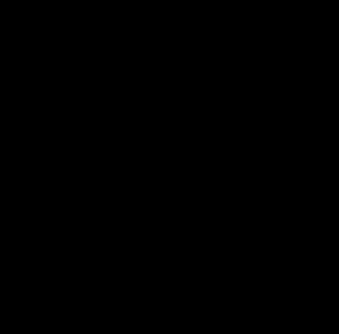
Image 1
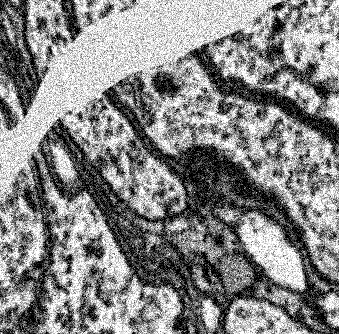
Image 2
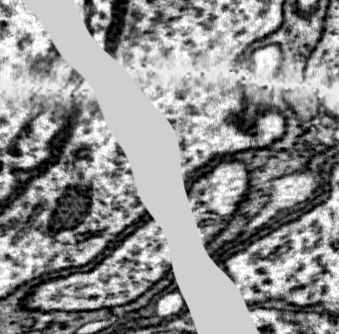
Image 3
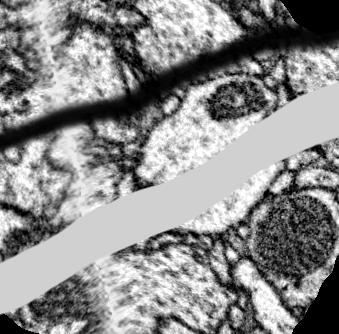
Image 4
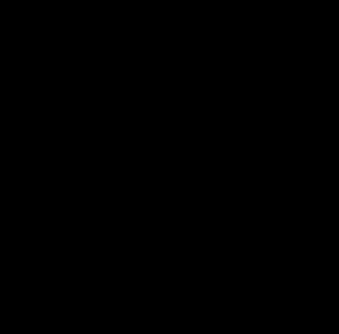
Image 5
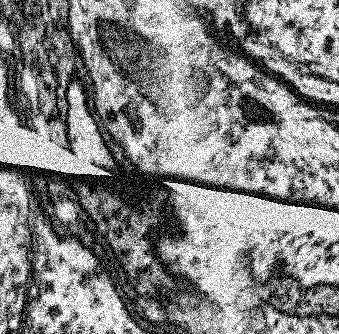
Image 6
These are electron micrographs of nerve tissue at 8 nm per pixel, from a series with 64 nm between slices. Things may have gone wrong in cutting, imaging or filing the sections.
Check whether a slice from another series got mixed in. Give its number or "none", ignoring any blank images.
4

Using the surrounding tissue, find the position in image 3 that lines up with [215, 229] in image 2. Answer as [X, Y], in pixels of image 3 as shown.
[262, 127]

